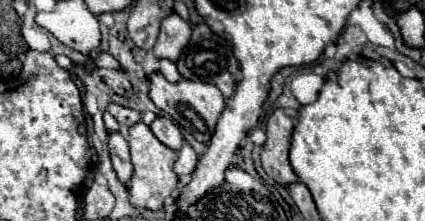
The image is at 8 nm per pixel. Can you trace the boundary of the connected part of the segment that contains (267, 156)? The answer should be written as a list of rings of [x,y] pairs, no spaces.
[[[277,108],[267,120],[267,140],[261,150],[263,170],[279,184],[287,186],[297,182],[297,174],[289,164],[289,140],[293,132],[293,120]]]

